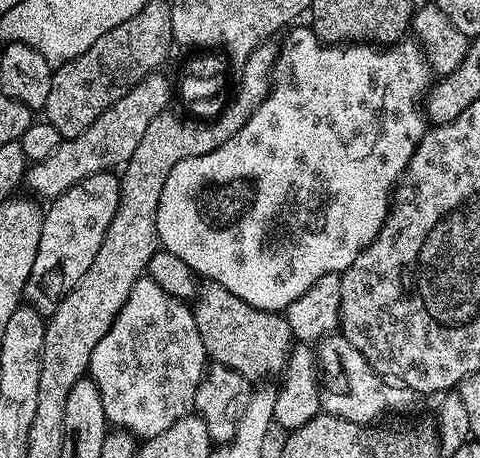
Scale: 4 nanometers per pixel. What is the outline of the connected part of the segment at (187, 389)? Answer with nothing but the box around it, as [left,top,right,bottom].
[88,277,207,441]

